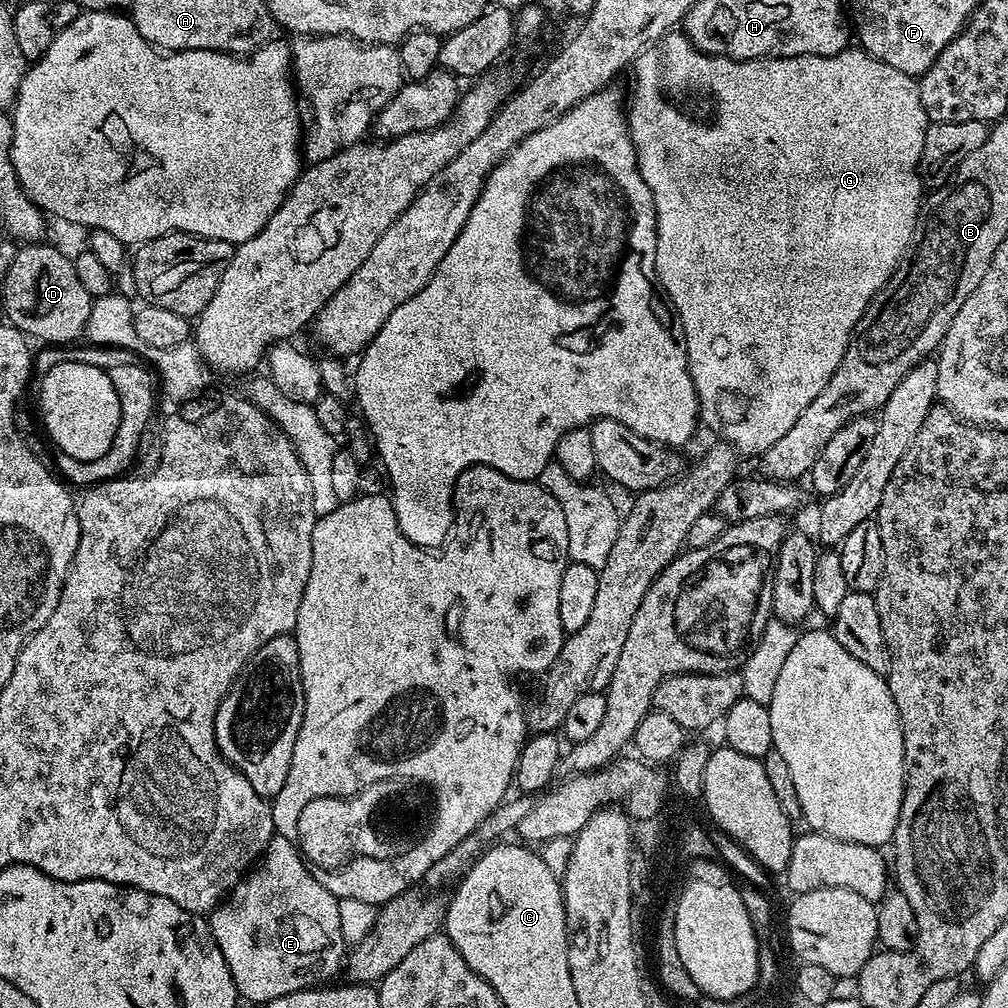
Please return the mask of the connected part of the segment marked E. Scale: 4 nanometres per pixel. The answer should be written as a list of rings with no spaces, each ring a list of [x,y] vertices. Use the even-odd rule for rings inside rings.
[[[273,835],[272,840],[264,848],[264,854],[256,861],[254,867],[232,887],[231,892],[212,909],[207,917],[208,929],[212,931],[214,942],[218,942],[218,950],[222,950],[222,958],[226,958],[226,966],[230,966],[230,978],[234,978],[234,986],[241,1001],[249,1000],[252,1004],[267,1006],[271,1000],[282,998],[291,992],[303,992],[313,986],[323,985],[331,976],[341,975],[346,964],[346,941],[342,934],[342,925],[339,921],[339,900],[326,886],[322,886],[319,875],[306,863],[299,847],[293,841]]]

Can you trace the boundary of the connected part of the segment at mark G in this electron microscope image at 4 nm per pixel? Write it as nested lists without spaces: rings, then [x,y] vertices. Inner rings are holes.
[[[672,30],[672,44],[664,44],[664,48],[672,48],[672,64],[660,64],[660,60],[656,60],[656,56],[652,56],[652,51],[648,47],[636,57],[634,67],[644,74],[646,86],[630,88],[632,101],[629,99],[626,104],[628,133],[636,151],[636,165],[642,174],[642,182],[646,182],[646,186],[650,186],[650,194],[654,198],[656,279],[684,335],[688,351],[688,369],[690,370],[690,378],[694,382],[694,390],[700,399],[699,419],[702,421],[703,427],[705,424],[716,435],[716,438],[735,448],[741,457],[759,458],[766,450],[770,450],[770,446],[774,446],[774,442],[778,442],[778,438],[782,438],[782,434],[786,434],[786,430],[790,430],[790,426],[794,426],[794,422],[798,422],[798,414],[802,414],[802,410],[806,410],[806,406],[810,406],[810,402],[814,402],[814,398],[818,398],[818,394],[822,394],[826,382],[830,382],[830,374],[834,374],[834,370],[838,370],[838,362],[842,362],[842,354],[846,354],[846,346],[850,342],[852,331],[855,330],[856,324],[868,308],[869,302],[876,297],[876,292],[892,277],[894,270],[900,265],[900,259],[904,257],[904,251],[908,249],[908,243],[914,234],[916,216],[920,212],[922,203],[922,191],[920,192],[922,181],[918,169],[922,154],[922,142],[926,138],[926,130],[930,121],[922,106],[917,77],[902,74],[902,70],[894,70],[894,66],[886,66],[886,62],[876,60],[863,50],[855,50],[856,52],[845,50],[836,56],[785,56],[766,60],[732,60],[728,56],[708,56],[704,52],[699,52],[680,30]],[[660,68],[664,68],[664,72],[668,72],[668,76],[672,76],[672,80],[668,80],[668,88],[676,88],[676,84],[680,84],[680,88],[684,88],[684,92],[688,92],[688,96],[696,96],[696,100],[700,100],[700,96],[704,96],[704,108],[712,108],[710,123],[700,124],[700,120],[688,120],[688,116],[676,116],[676,112],[672,112],[672,108],[668,108],[668,104],[664,104],[664,100],[660,100],[660,96],[656,96],[656,92],[660,92],[660,88],[656,88],[656,84],[660,84]]]

